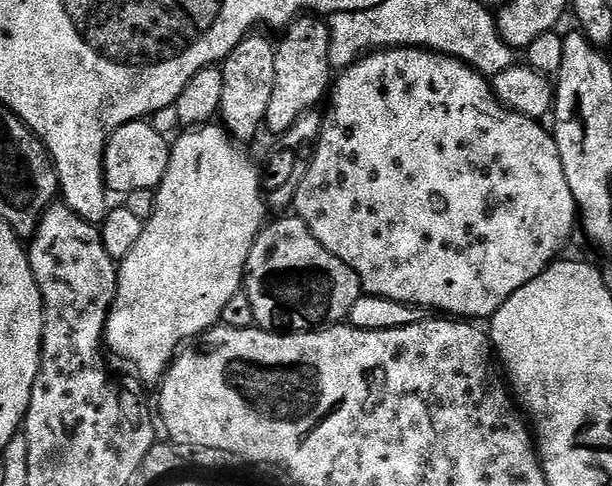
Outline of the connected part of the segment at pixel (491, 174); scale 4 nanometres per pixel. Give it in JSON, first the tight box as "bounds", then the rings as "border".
{"bounds":[292,49,578,323],"border":[[[384,49],[371,53],[337,74],[328,97],[329,105],[330,110],[325,110],[322,119],[322,133],[312,149],[314,158],[310,161],[310,170],[304,173],[300,187],[294,192],[292,209],[326,250],[356,271],[363,294],[387,297],[423,311],[435,309],[438,315],[478,323],[481,317],[493,317],[516,291],[520,291],[520,287],[524,287],[524,283],[532,283],[536,275],[559,260],[561,253],[558,252],[569,243],[574,229],[576,233],[578,205],[572,187],[568,187],[568,179],[564,179],[564,163],[560,163],[553,132],[535,118],[506,108],[494,96],[491,82],[455,57],[445,57],[443,53],[432,53],[429,49]]]}

